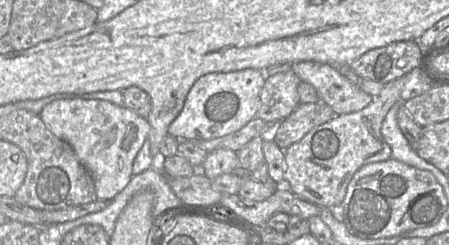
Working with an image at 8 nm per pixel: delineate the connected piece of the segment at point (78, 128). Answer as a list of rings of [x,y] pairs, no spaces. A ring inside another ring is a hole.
[[[85,99],[55,100],[37,115],[54,136],[70,145],[77,159],[89,171],[98,200],[111,201],[127,186],[133,177],[133,161],[150,132],[146,118],[109,101]]]

